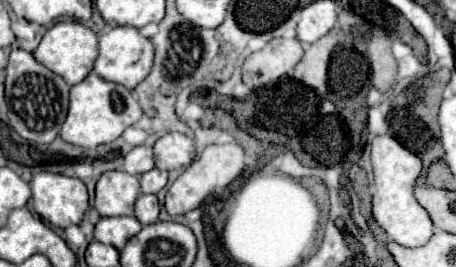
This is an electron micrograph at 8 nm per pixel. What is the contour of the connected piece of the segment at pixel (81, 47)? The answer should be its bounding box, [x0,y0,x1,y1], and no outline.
[34,21,98,87]

